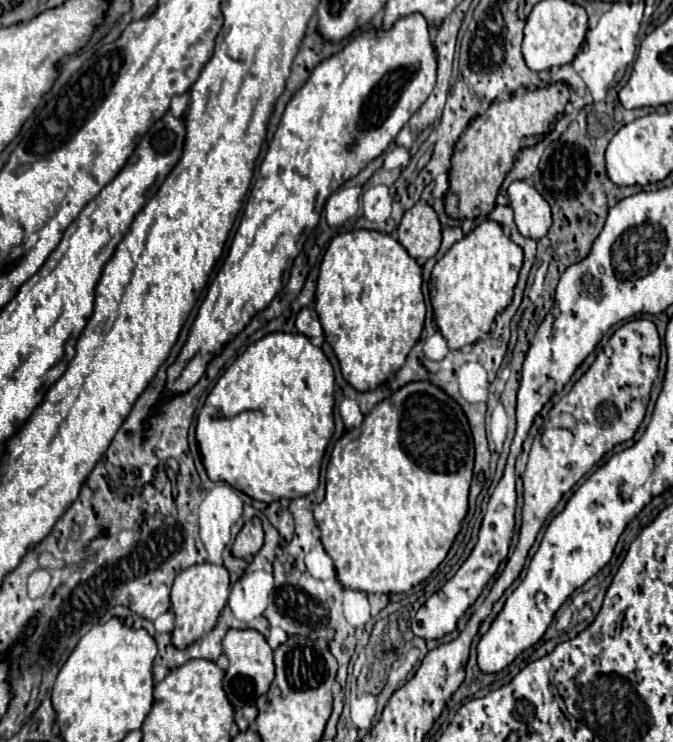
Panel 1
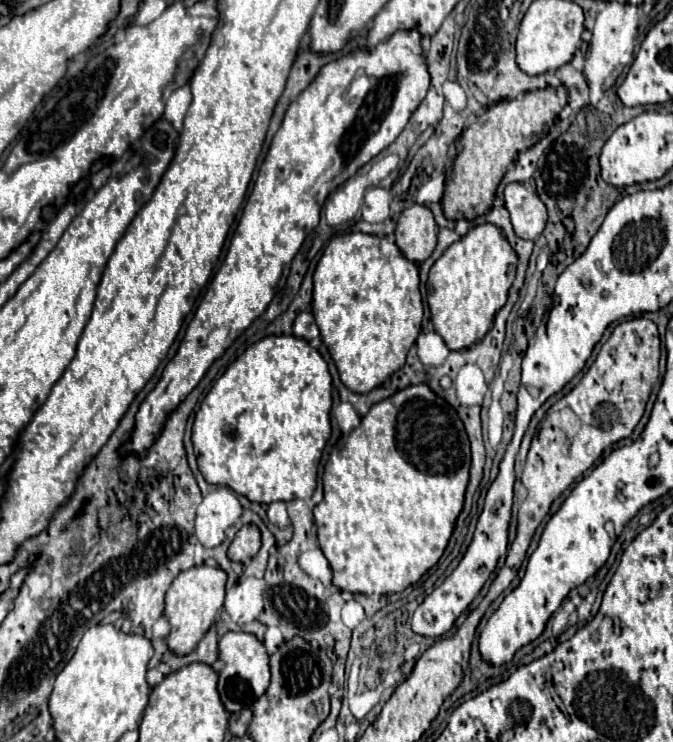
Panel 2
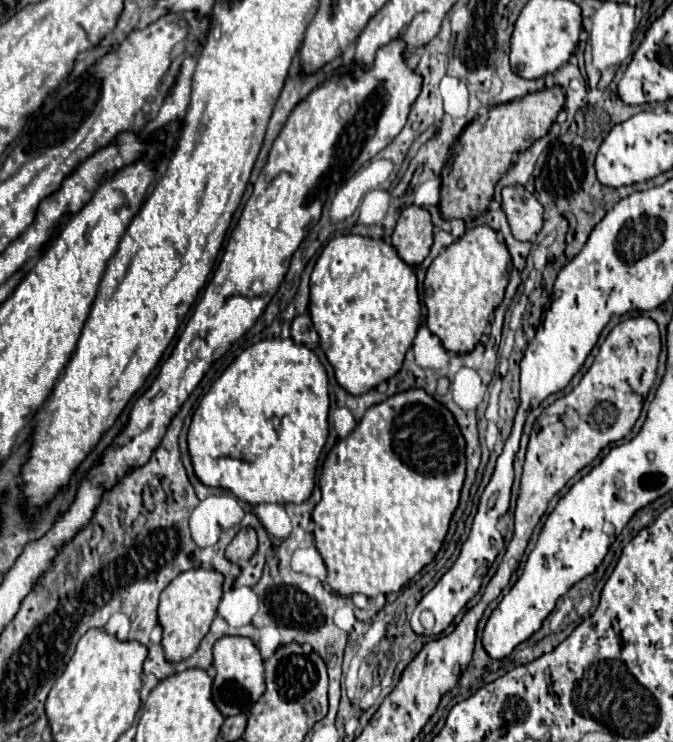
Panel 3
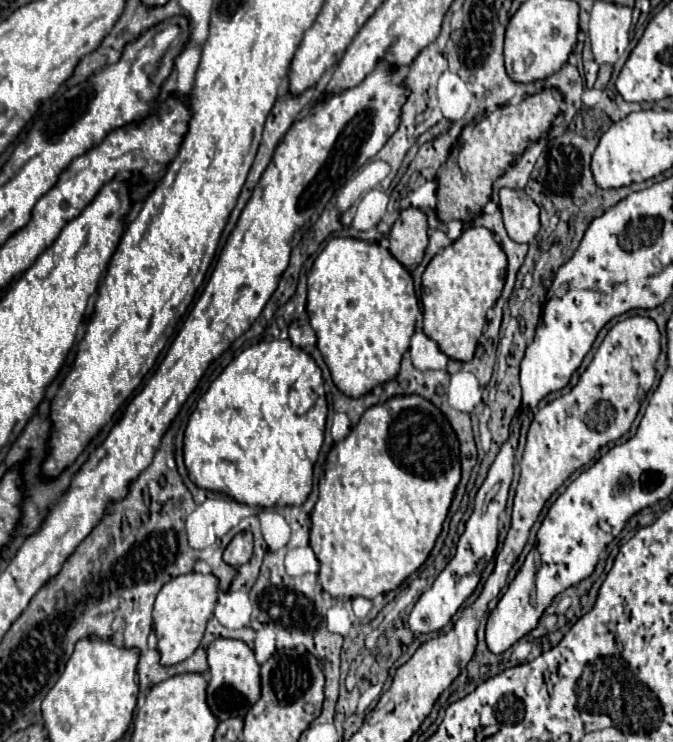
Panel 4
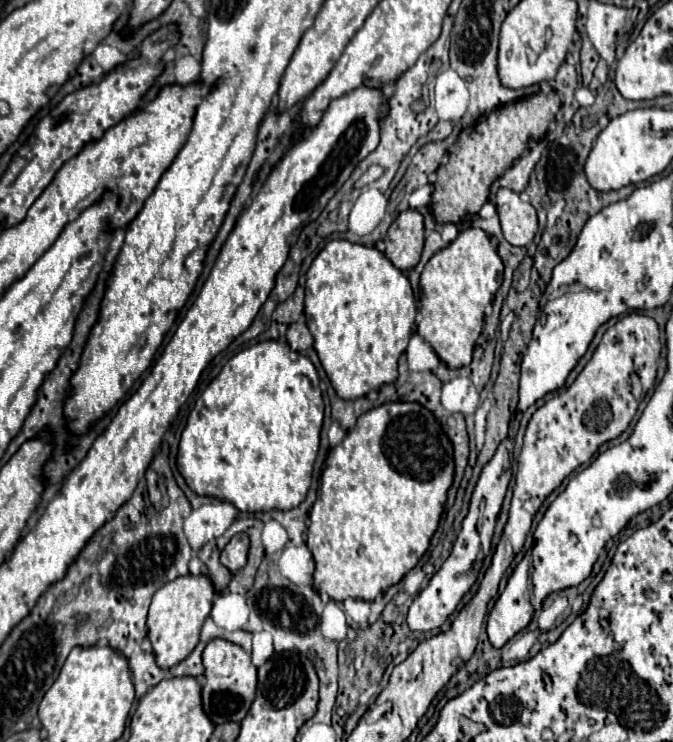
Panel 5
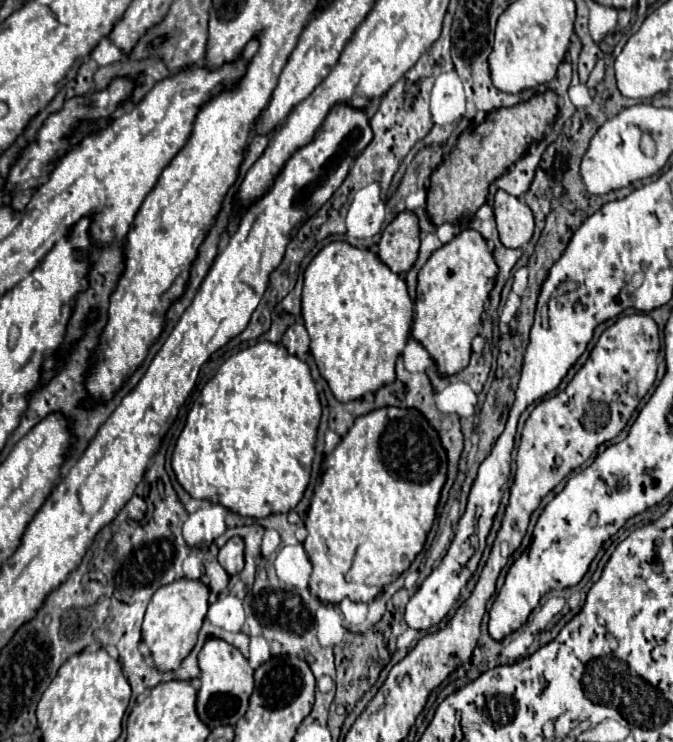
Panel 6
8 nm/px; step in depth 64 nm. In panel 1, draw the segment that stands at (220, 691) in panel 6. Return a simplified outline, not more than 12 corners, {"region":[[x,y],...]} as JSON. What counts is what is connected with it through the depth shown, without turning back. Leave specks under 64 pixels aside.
{"region":[[228,630],[222,688],[234,708],[272,684],[272,648],[256,630]]}

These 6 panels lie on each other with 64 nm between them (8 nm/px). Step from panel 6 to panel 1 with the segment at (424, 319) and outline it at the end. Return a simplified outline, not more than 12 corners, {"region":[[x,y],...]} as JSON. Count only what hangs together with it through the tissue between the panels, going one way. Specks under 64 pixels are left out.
{"region":[[486,220],[432,270],[450,350],[512,302],[522,248]]}

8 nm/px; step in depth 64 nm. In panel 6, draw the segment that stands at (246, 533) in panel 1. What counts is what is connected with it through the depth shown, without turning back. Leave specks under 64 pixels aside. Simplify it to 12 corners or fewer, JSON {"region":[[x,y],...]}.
{"region":[[230,538],[218,552],[220,566],[232,576],[244,568],[244,542]]}

